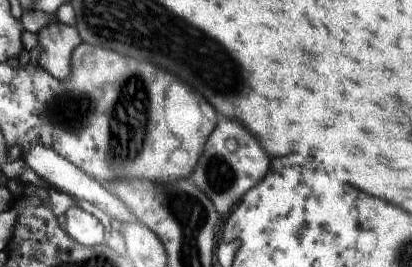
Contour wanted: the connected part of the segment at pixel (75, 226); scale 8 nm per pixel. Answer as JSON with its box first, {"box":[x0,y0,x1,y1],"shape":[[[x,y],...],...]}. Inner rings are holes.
{"box":[64,204,104,248],"shape":[[[77,204],[71,206],[64,215],[64,230],[71,239],[86,248],[103,243],[104,227],[95,216],[85,212]]]}

